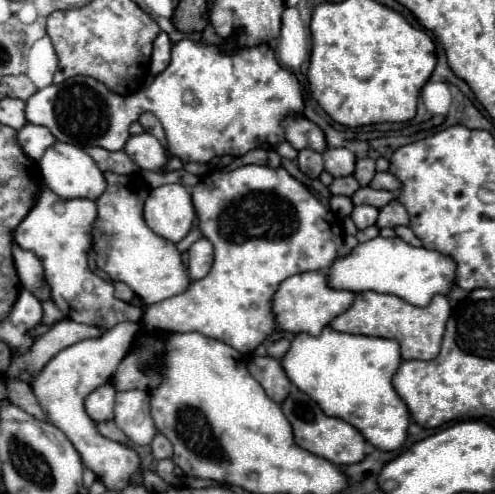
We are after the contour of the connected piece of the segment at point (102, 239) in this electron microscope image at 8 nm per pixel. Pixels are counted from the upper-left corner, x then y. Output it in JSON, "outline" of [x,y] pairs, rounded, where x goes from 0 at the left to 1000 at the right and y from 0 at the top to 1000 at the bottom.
{"outline":[[[212,350],[212,362],[220,374],[216,387],[196,403],[200,435],[188,464],[196,540],[220,553],[228,569],[257,573],[293,617],[309,617],[349,597],[374,593],[386,577],[386,565],[374,549],[358,496],[313,476],[289,443],[289,411],[301,391],[297,370],[289,379],[281,362],[232,350]]]}

